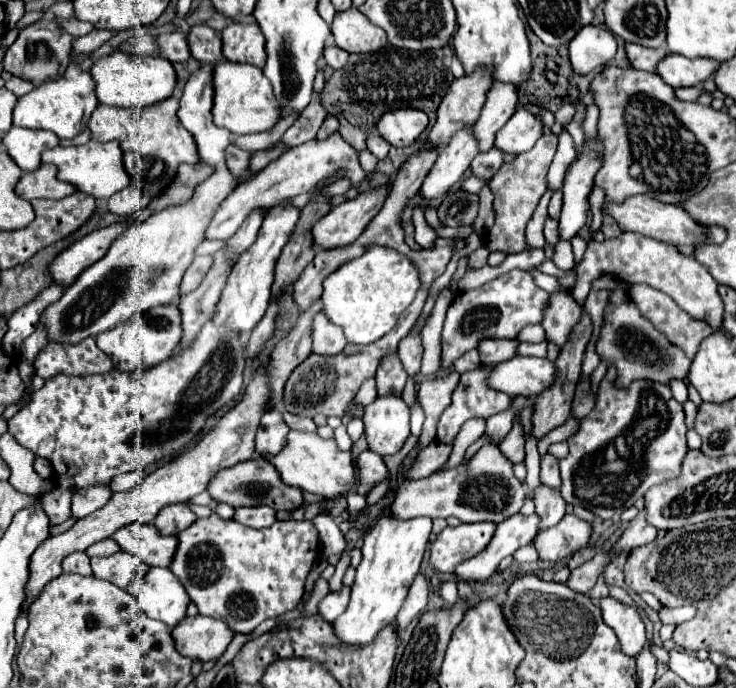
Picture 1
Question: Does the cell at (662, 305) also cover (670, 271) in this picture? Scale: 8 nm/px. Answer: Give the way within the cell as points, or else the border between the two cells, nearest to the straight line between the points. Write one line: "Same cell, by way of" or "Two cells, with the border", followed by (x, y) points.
Two cells, with the border (631, 285), (645, 284), (660, 292), (664, 292), (684, 312), (687, 312), (692, 318), (707, 322), (715, 331)

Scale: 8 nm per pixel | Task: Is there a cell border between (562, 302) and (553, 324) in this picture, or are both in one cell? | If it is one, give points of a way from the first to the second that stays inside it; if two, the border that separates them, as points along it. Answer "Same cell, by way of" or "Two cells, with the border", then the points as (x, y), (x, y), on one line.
Same cell, by way of (549, 320)

